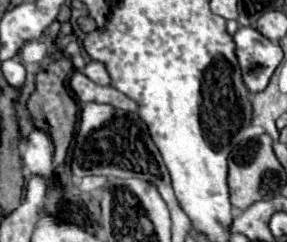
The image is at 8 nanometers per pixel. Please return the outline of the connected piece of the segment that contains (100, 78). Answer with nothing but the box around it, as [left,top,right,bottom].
[82,62,110,86]

